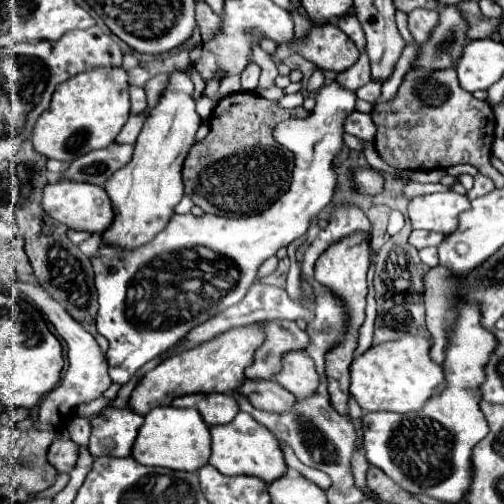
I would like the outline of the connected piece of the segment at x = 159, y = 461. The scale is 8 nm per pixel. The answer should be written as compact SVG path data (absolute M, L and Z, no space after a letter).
M169 406L163 408L153 408L147 416L143 426L139 428L139 436L135 440L135 450L133 450L133 458L141 464L147 466L163 466L169 470L183 470L183 472L195 472L201 466L205 466L209 462L211 456L211 434L209 434L209 426L203 422L201 414L195 408L179 408L179 410L165 410Z

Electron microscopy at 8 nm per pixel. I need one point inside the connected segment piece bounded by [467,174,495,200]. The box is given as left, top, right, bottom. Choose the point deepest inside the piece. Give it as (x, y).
(483, 185)

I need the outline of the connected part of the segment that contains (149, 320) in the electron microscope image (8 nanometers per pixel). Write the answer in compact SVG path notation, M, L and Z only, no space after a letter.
M331 82L321 86L315 100L317 106L307 120L291 118L281 122L273 132L275 140L295 154L295 170L289 192L283 194L271 208L249 218L221 218L211 214L193 216L191 212L173 214L167 226L149 244L133 250L101 244L97 254L89 258L95 270L95 286L99 292L97 332L109 340L109 376L115 384L127 384L143 364L175 346L193 326L203 324L233 304L239 304L251 282L255 282L259 266L279 248L289 246L293 240L301 238L307 232L311 220L329 204L335 190L335 172L331 162L343 146L343 118L353 112L357 96L339 82Z

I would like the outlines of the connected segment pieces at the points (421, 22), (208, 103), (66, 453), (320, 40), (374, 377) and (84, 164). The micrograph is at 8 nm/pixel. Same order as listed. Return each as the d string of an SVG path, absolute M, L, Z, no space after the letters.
M425 8L413 10L407 18L407 28L413 36L413 42L421 44L423 40L427 40L435 22L437 22L437 10L425 10Z
M206 94L202 96L196 102L196 112L201 118L209 118L215 108L215 102L210 100Z
M55 440L47 452L47 462L59 474L69 474L77 462L77 448L73 440Z
M335 24L313 26L311 38L307 38L303 46L295 46L295 38L279 46L277 60L287 58L291 52L301 54L321 70L331 70L337 74L345 72L359 58L359 50L355 42L345 32L341 32Z
M403 336L393 342L371 346L351 364L351 396L363 412L415 412L433 396L437 384L443 382L441 366L429 358L431 342L423 336Z
M109 144L101 150L91 150L89 154L83 154L75 158L69 168L59 176L65 180L75 182L89 182L95 186L103 186L105 180L119 168L131 162L133 146L131 144Z

